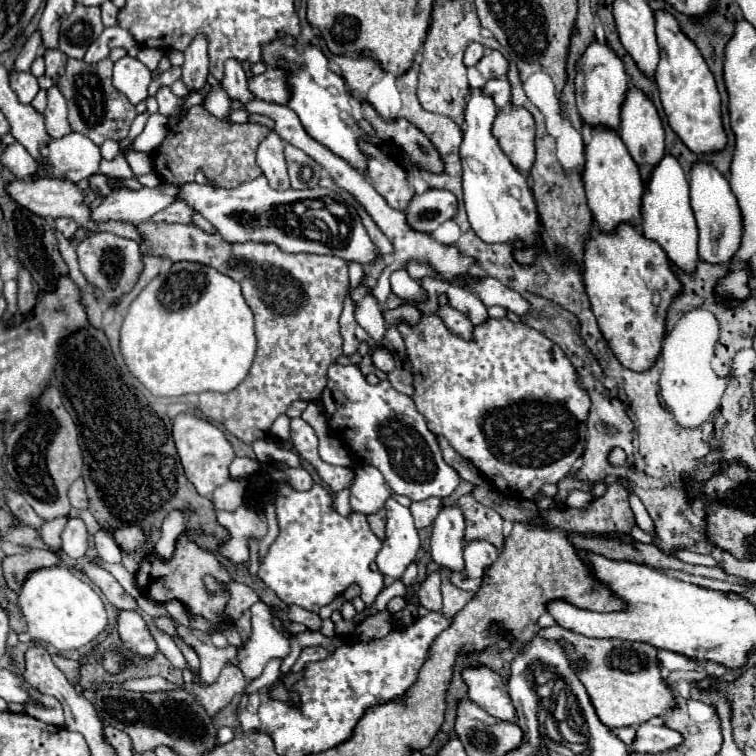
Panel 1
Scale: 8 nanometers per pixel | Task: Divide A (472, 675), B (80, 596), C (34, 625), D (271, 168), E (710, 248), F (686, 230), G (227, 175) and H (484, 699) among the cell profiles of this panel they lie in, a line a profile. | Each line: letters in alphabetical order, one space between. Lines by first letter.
A H
B C
D
E
F
G

